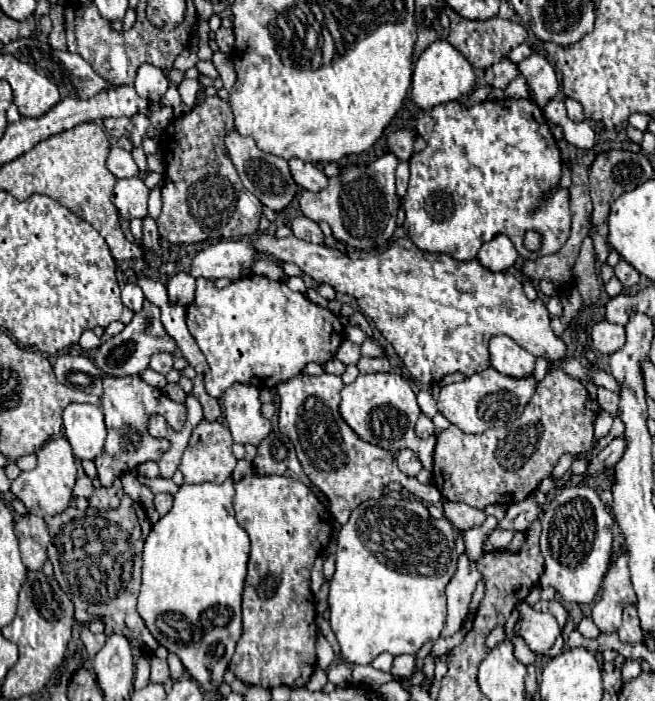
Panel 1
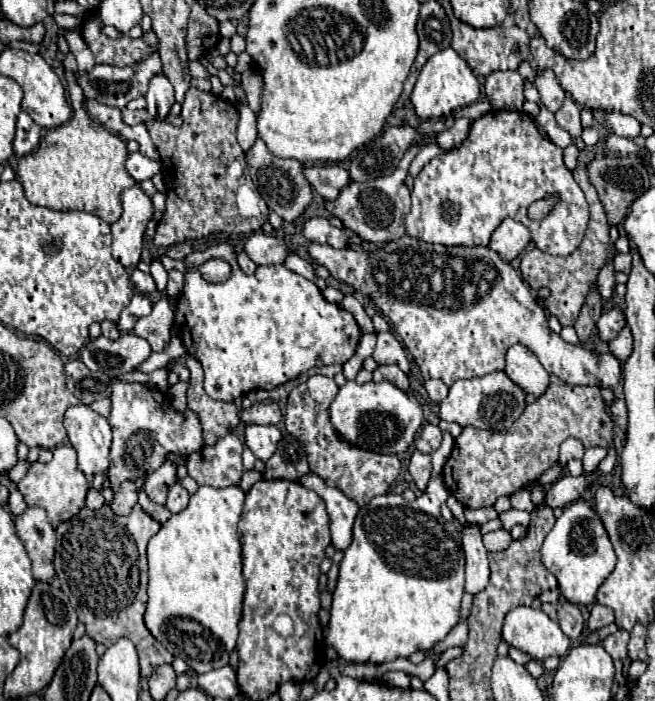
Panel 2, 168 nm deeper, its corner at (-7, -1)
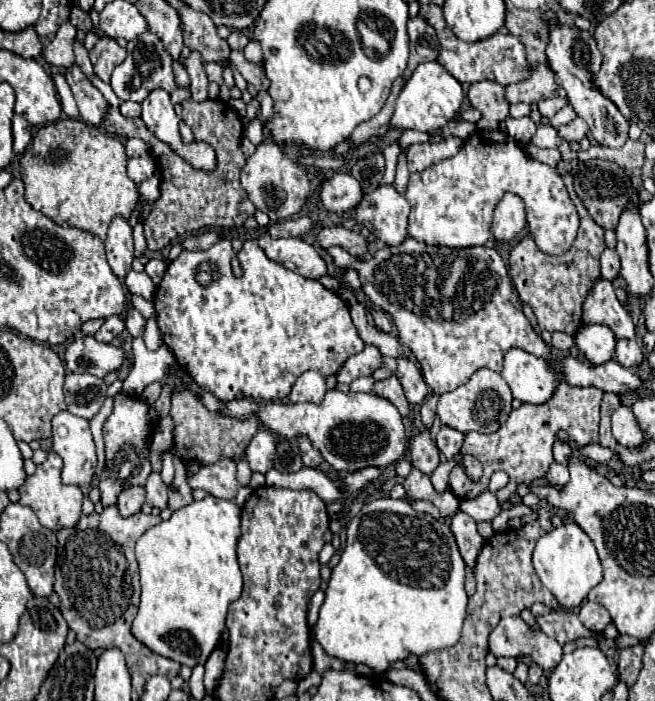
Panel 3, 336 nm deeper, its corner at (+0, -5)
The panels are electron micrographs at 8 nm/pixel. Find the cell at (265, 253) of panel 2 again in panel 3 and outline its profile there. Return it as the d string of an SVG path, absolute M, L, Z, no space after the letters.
M263 235L259 239L259 245L267 257L303 277L319 279L327 275L327 261L313 245L305 243L303 239L273 239L269 235Z

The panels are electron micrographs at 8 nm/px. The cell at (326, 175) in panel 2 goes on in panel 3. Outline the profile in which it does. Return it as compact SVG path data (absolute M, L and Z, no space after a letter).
M335 173L329 181L323 183L321 189L321 201L325 209L333 213L345 213L349 209L355 209L363 197L361 183L353 179L349 173Z

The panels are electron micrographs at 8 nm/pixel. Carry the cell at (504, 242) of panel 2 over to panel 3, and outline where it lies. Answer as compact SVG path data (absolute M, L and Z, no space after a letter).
M505 193L495 207L493 215L493 237L509 243L525 227L525 205L519 195Z

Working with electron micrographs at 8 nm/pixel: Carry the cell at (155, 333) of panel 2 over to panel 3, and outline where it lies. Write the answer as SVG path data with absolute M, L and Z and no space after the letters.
M129 307L127 309L127 317L125 317L125 327L127 327L127 331L133 337L143 335L143 331L145 331L145 317L135 307Z

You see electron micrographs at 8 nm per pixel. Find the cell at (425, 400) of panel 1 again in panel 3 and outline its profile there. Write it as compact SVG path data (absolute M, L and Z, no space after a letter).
M391 497L367 501L347 527L345 549L329 579L325 603L321 605L313 633L327 655L339 657L347 663L367 665L381 675L395 661L403 661L409 655L447 649L459 641L467 607L463 583L465 561L459 555L453 531L445 519L419 513L411 505Z

